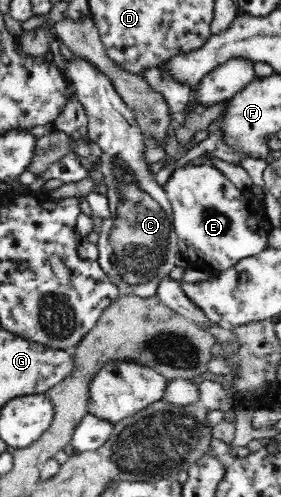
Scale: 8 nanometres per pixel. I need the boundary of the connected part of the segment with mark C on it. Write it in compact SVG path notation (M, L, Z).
M74 56L72 60L65 59L64 64L72 87L87 114L88 137L102 150L99 170L103 173L104 184L108 188L105 198L108 198L110 218L100 220L102 226L97 244L97 261L107 279L118 288L119 296L136 295L150 298L157 294L160 282L174 270L178 256L178 235L174 229L174 215L168 193L164 185L158 184L156 170L146 159L146 136L138 124L135 112L116 91L113 82L82 58Z

